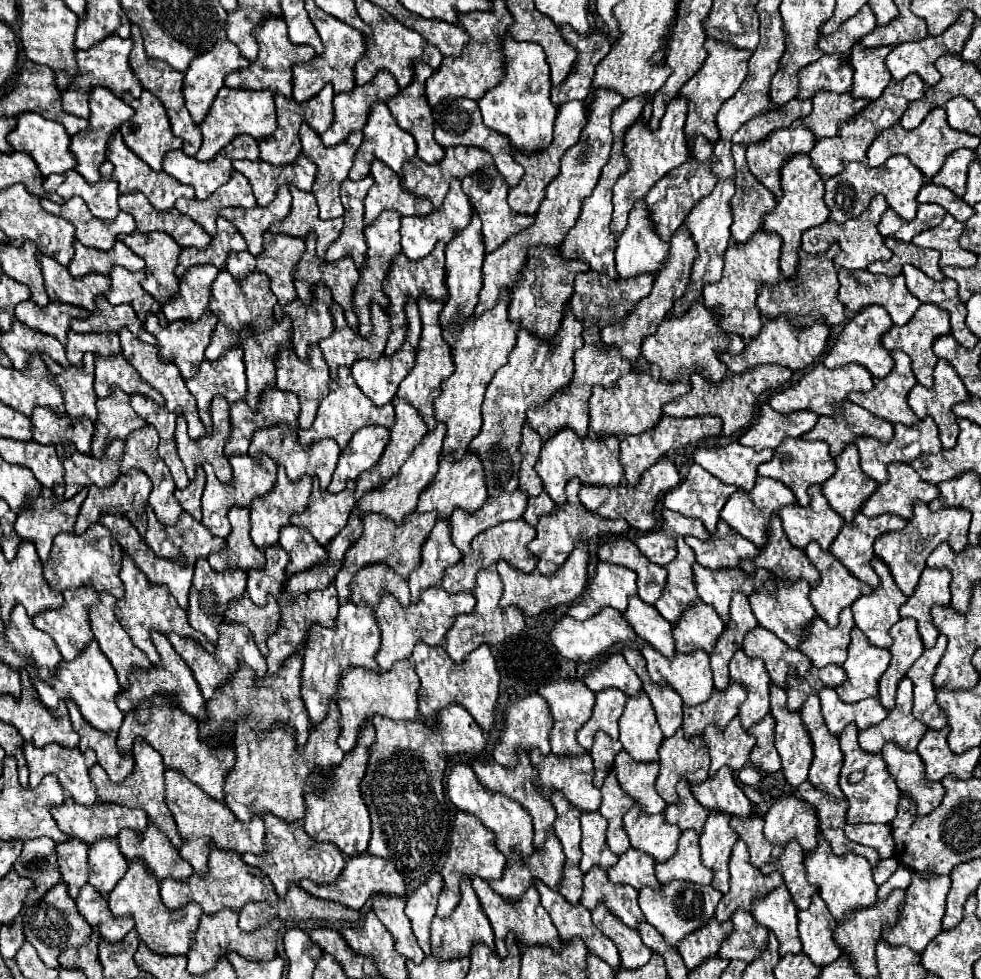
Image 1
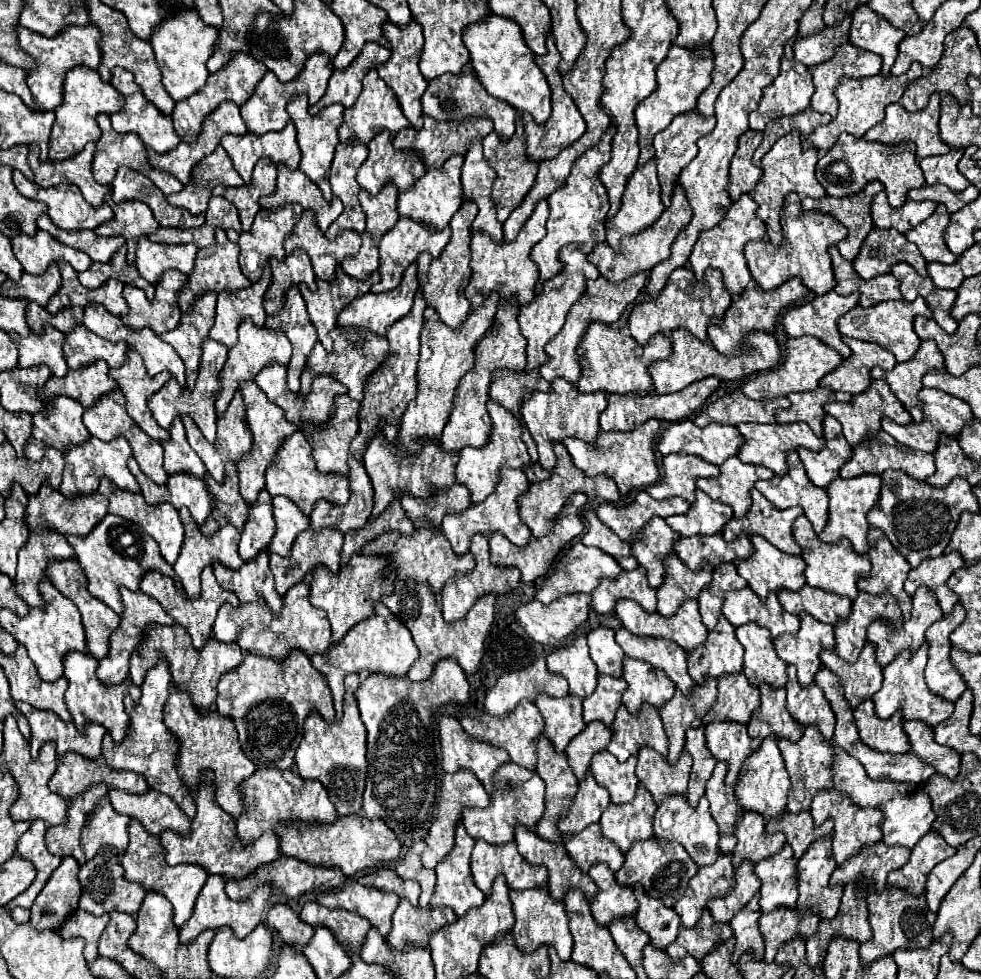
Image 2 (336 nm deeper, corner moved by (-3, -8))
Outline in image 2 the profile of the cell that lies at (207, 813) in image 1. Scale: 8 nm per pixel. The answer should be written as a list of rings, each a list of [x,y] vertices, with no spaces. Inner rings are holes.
[[[171,684],[169,700],[165,704],[165,724],[173,732],[173,736],[181,742],[181,750],[177,756],[177,770],[183,782],[191,790],[195,790],[199,786],[199,778],[205,772],[205,768],[211,768],[215,772],[213,784],[215,784],[217,804],[223,810],[227,810],[233,818],[237,818],[243,808],[239,784],[255,772],[255,764],[243,754],[233,720],[229,716],[219,714],[217,710],[209,710],[201,714],[193,706],[193,700],[189,698],[189,694],[185,690],[179,690],[175,684]]]

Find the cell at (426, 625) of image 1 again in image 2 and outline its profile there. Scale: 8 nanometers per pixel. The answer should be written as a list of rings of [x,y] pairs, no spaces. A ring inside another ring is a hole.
[[[417,528],[411,536],[403,536],[399,530],[387,530],[375,540],[367,542],[361,550],[363,554],[387,554],[393,556],[391,570],[397,572],[399,578],[413,578],[413,580],[425,580],[431,584],[433,592],[439,592],[443,584],[453,578],[459,572],[469,572],[475,566],[475,558],[471,552],[459,556],[449,546],[447,538],[437,528]]]

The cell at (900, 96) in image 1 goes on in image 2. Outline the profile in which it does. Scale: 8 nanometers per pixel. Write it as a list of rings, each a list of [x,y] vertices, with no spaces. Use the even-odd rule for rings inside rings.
[[[913,62],[911,68],[901,74],[901,76],[883,76],[883,74],[875,74],[875,76],[865,76],[865,78],[841,78],[835,90],[835,96],[839,100],[839,112],[837,118],[833,118],[827,126],[819,126],[813,130],[813,134],[809,134],[807,138],[803,138],[803,146],[807,148],[817,148],[819,154],[825,154],[825,150],[831,150],[839,138],[841,132],[849,132],[855,138],[863,138],[865,132],[869,128],[873,128],[875,124],[879,124],[885,116],[885,106],[899,102],[905,86],[919,78],[923,72],[923,66],[919,62]]]

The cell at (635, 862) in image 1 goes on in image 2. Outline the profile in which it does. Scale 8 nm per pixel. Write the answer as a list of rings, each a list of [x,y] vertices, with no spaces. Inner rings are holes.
[[[639,782],[637,794],[631,802],[609,804],[601,814],[601,830],[611,838],[621,852],[627,852],[635,838],[653,838],[653,814],[657,804],[653,802],[651,792]]]

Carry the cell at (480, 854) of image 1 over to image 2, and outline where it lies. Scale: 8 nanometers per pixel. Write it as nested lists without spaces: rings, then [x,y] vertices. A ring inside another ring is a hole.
[[[457,770],[453,774],[443,774],[441,778],[441,790],[439,790],[439,798],[437,798],[437,806],[435,812],[429,820],[429,832],[425,836],[425,850],[421,854],[421,862],[425,868],[435,868],[435,864],[453,848],[453,830],[457,826],[457,822],[461,820],[463,808],[467,806],[477,806],[477,808],[485,808],[489,804],[489,794],[485,792],[483,784],[475,778],[475,774],[471,770]]]

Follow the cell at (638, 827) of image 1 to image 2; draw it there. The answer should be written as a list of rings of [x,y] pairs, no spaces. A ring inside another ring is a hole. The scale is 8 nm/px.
[[[643,746],[639,750],[637,776],[639,776],[639,782],[643,782],[645,788],[651,790],[655,804],[659,804],[667,794],[685,796],[691,764],[693,764],[691,754],[685,748],[681,752],[679,760],[675,764],[669,764],[667,758],[657,754],[653,748]]]

